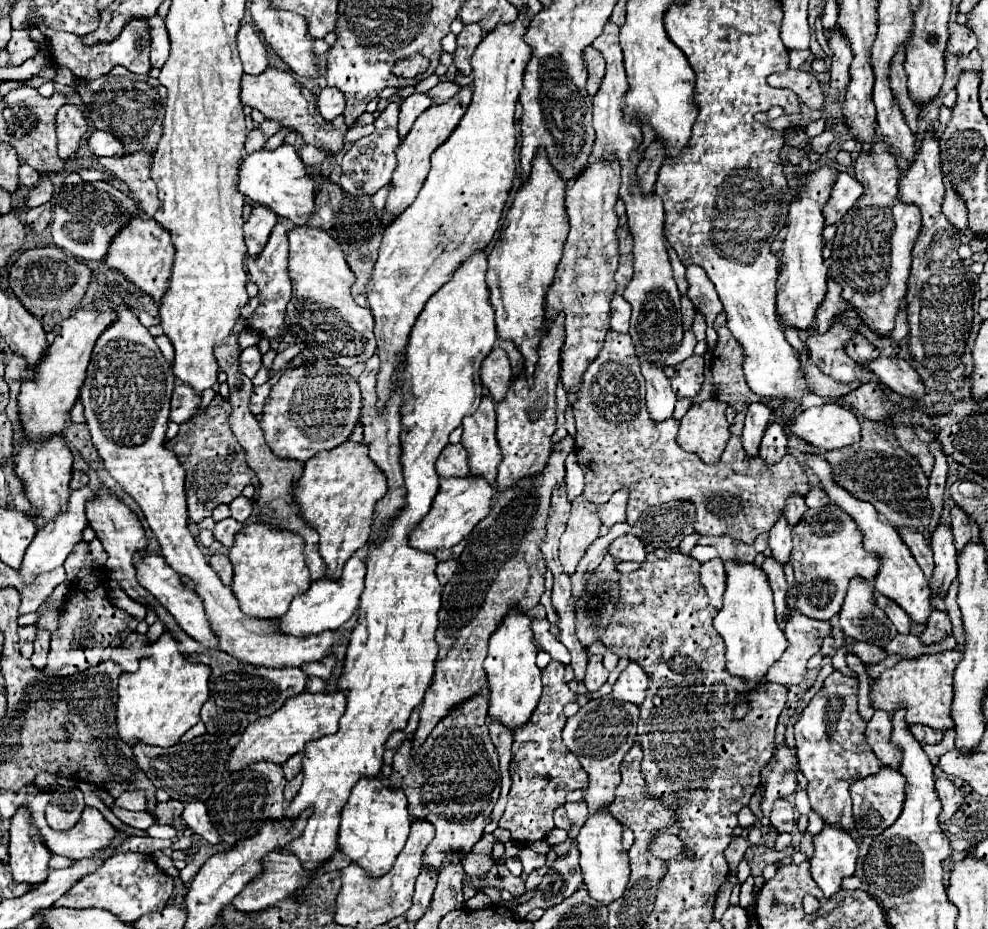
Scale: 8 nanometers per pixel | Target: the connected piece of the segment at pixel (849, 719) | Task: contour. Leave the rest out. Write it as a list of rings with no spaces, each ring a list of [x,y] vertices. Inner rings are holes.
[[[835,670],[825,678],[823,688],[813,696],[795,724],[795,750],[799,768],[809,782],[807,796],[811,808],[825,820],[825,824],[839,826],[845,832],[855,830],[849,786],[855,780],[867,778],[885,768],[865,740],[867,724],[857,712],[857,688],[855,678],[847,678]]]

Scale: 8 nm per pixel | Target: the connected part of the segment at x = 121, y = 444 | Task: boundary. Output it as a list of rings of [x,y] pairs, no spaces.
[[[97,296],[95,302],[99,308],[115,308],[119,314],[119,320],[99,336],[91,354],[87,378],[79,394],[93,444],[105,462],[105,468],[141,506],[153,534],[161,544],[165,562],[177,574],[189,576],[197,584],[197,594],[203,598],[221,650],[235,656],[237,660],[269,668],[301,666],[305,662],[323,660],[333,648],[335,632],[293,638],[281,634],[269,620],[257,620],[243,614],[231,588],[217,578],[217,572],[205,560],[187,528],[185,470],[179,466],[177,456],[163,448],[169,420],[169,400],[175,386],[171,364],[157,348],[149,330],[127,306],[115,304],[105,296]]]

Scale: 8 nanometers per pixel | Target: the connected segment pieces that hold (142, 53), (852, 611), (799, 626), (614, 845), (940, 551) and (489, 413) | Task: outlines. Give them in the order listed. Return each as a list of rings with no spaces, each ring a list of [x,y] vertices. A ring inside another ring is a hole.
[[[133,20],[125,26],[125,30],[119,34],[117,40],[113,40],[109,44],[97,44],[97,46],[91,46],[91,48],[83,46],[81,38],[77,38],[73,34],[57,32],[57,30],[51,30],[49,26],[39,26],[39,30],[49,38],[55,62],[59,66],[69,66],[69,70],[81,80],[95,80],[103,74],[109,74],[115,66],[125,66],[133,74],[147,74],[151,70],[147,20]]]
[[[855,578],[839,612],[839,624],[845,636],[883,648],[897,636],[897,630],[893,630],[885,612],[873,606],[873,592],[871,582],[865,584],[863,578]]]
[[[797,612],[789,616],[789,620],[785,622],[785,636],[789,640],[789,648],[785,650],[781,660],[769,668],[765,680],[783,686],[799,684],[805,678],[807,660],[819,652],[823,638],[831,636],[831,630],[831,622],[813,620]]]
[[[599,810],[587,818],[575,842],[581,852],[581,874],[589,896],[599,900],[603,906],[619,900],[629,882],[629,856],[621,846],[621,824],[611,816],[609,810]]]
[[[937,526],[937,530],[931,536],[931,548],[935,558],[935,570],[931,584],[931,596],[935,600],[935,608],[941,612],[947,612],[943,598],[951,586],[951,582],[957,578],[957,554],[953,546],[953,534],[947,526]]]
[[[485,396],[479,410],[463,420],[461,444],[469,454],[469,474],[485,478],[491,486],[497,486],[497,466],[503,458],[495,428],[495,404]]]

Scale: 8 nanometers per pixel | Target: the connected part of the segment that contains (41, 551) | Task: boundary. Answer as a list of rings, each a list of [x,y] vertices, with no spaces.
[[[89,486],[73,490],[71,496],[69,496],[69,502],[67,502],[67,508],[63,512],[59,512],[57,518],[53,518],[51,522],[47,522],[43,528],[37,530],[33,542],[27,548],[25,562],[23,562],[21,570],[19,570],[19,574],[21,574],[23,580],[35,580],[41,572],[49,572],[49,570],[53,570],[57,566],[63,566],[63,562],[71,554],[73,546],[77,542],[81,542],[83,530],[89,526],[89,520],[85,516],[85,504],[91,502],[93,498],[95,498],[95,492],[91,492]]]

